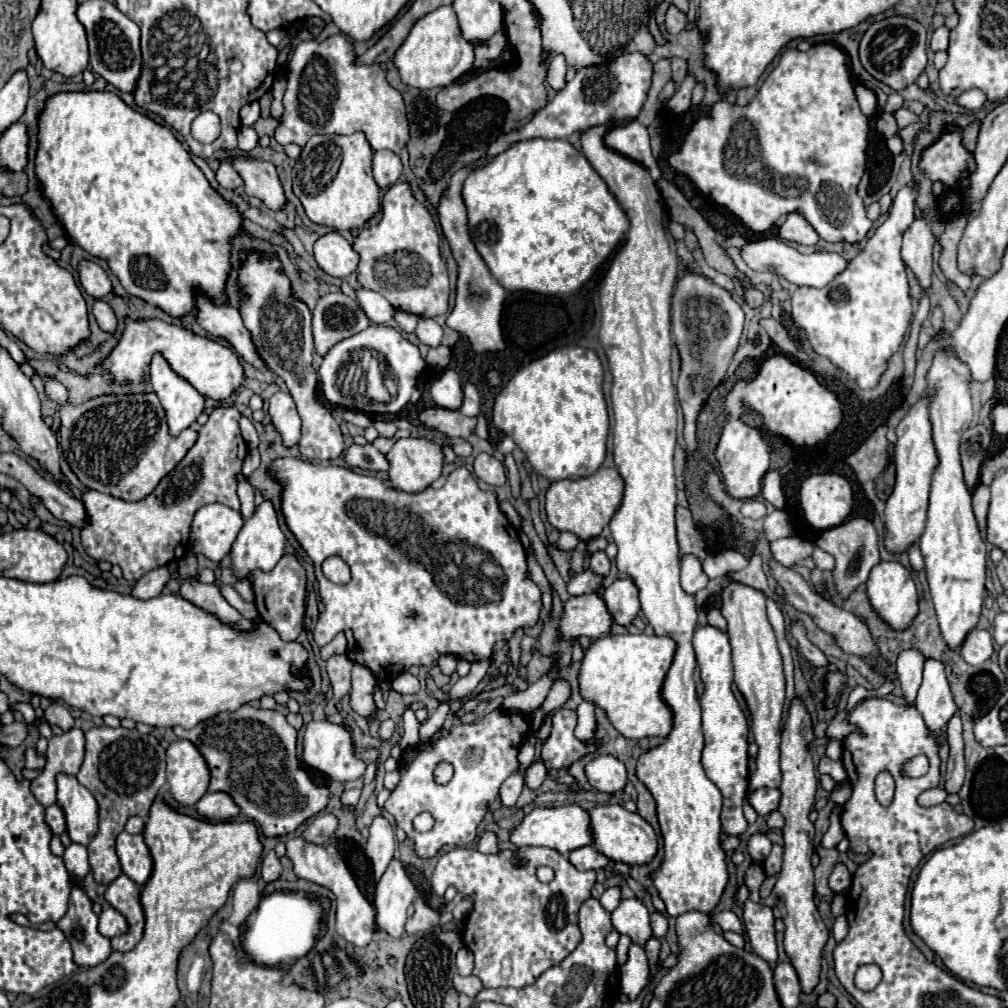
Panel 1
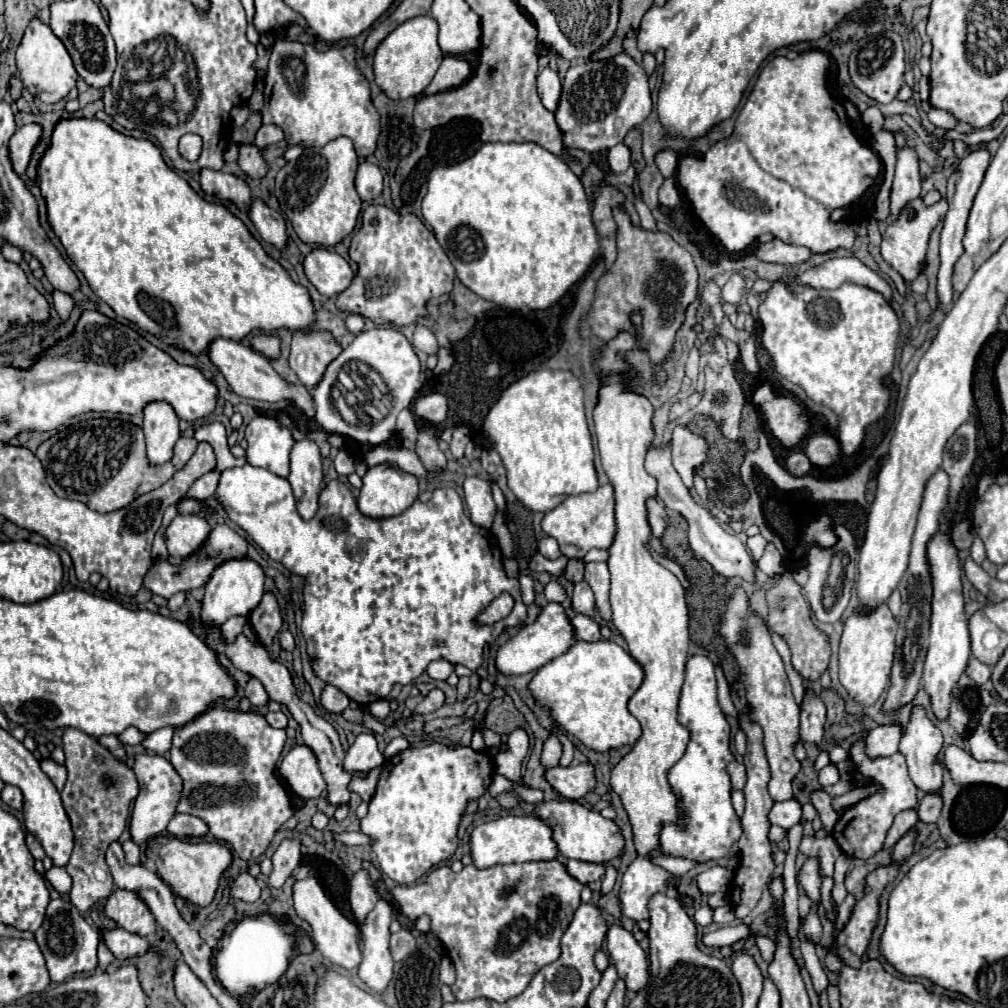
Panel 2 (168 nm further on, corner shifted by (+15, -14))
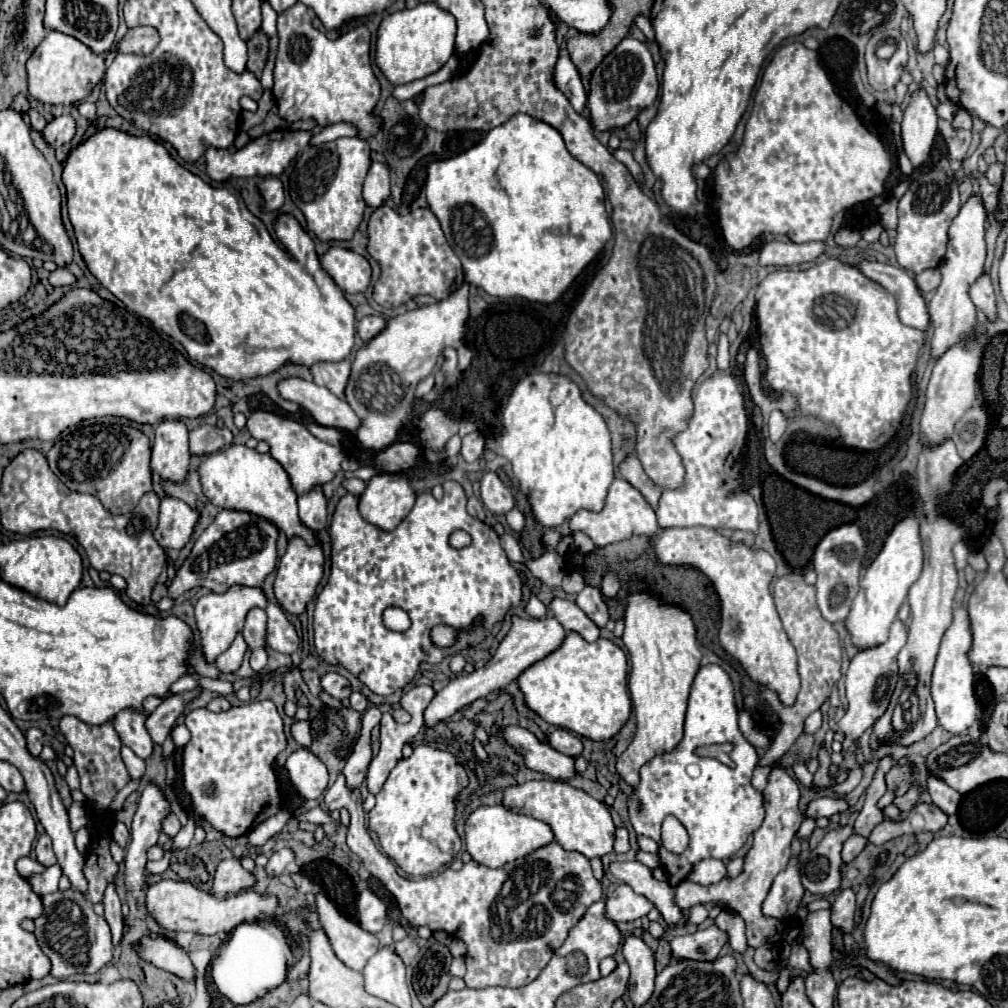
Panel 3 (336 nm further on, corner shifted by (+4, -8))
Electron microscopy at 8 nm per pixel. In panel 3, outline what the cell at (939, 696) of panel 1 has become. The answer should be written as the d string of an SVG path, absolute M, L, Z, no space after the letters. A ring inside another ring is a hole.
M928 774L926 782L928 782L928 792L932 796L932 802L938 808L942 808L946 814L954 814L956 806L960 802L960 794L954 788L950 788L942 778L938 778L934 774Z

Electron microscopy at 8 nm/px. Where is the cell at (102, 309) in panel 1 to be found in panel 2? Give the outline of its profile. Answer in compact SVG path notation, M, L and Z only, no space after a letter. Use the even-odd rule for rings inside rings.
M53 290L53 308L57 310L57 314L61 316L61 320L67 320L69 318L69 312L73 310L73 298L65 292L59 292L59 290Z

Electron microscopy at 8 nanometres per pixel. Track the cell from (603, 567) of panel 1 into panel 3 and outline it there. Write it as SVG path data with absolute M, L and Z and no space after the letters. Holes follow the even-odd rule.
M586 586L578 596L576 596L576 604L586 612L586 616L600 628L606 626L606 622L610 620L608 616L608 606L604 602L604 596L598 588L594 586Z

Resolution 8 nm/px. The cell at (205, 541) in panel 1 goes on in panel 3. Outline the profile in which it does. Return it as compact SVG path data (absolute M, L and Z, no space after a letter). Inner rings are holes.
M162 498L156 540L164 548L180 550L190 542L198 522L200 522L198 510L190 508L186 502L182 502L178 498Z

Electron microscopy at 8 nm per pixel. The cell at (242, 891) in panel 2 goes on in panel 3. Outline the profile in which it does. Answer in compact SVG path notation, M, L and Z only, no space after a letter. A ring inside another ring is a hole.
M234 856L234 858L222 860L218 864L218 870L214 876L214 894L218 894L218 896L238 894L240 890L254 888L254 884L256 884L254 874L242 868L240 856Z

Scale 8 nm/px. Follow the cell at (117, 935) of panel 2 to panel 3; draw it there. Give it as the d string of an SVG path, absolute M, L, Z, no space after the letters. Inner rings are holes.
M142 936L134 948L136 948L136 954L144 962L150 962L162 970L168 970L186 982L196 980L196 968L192 964L188 952L184 948L180 948L174 940L170 940L166 936L158 936L158 938Z

